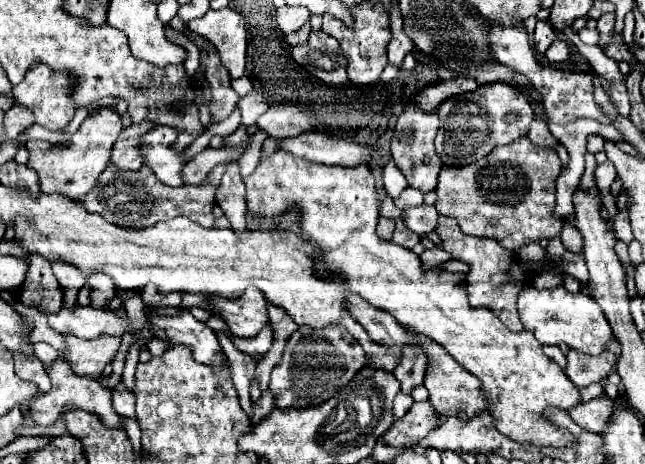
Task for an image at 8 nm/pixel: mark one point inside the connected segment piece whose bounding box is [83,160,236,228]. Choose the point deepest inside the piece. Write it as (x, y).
(137, 199)

